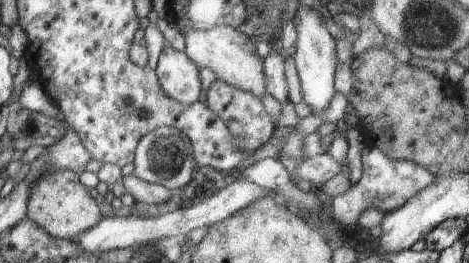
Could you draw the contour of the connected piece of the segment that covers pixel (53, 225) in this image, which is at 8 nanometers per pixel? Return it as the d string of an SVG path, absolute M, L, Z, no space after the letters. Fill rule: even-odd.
M48 169L32 186L29 196L27 218L58 239L76 239L78 234L93 228L104 217L101 204L97 204L88 188L81 184L79 175L69 169Z

